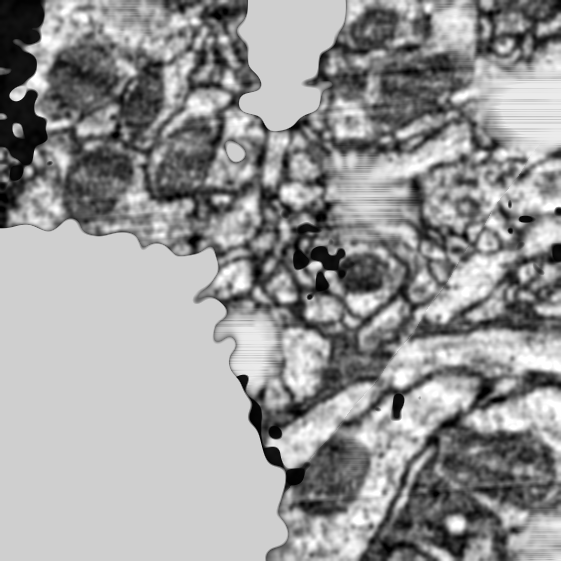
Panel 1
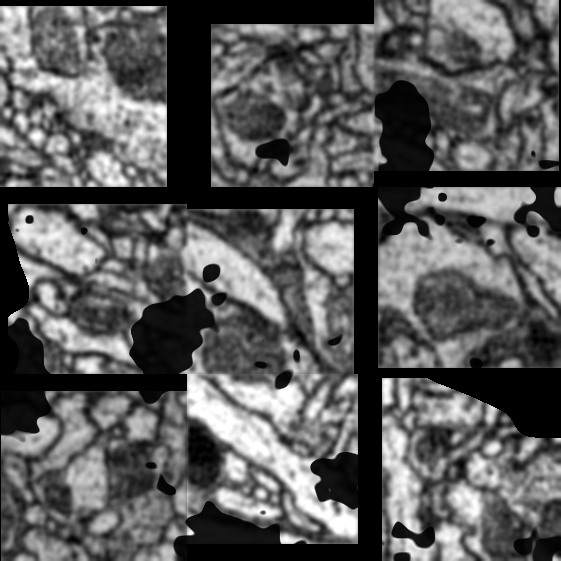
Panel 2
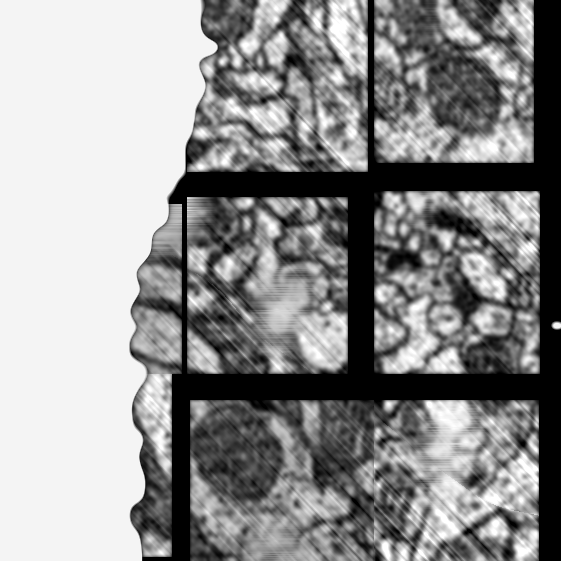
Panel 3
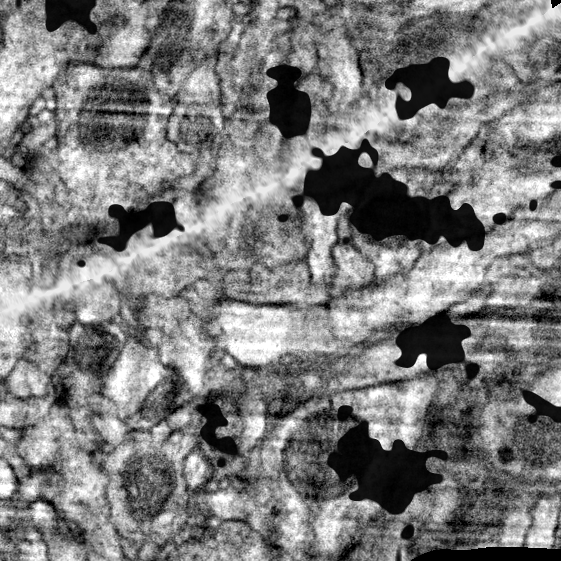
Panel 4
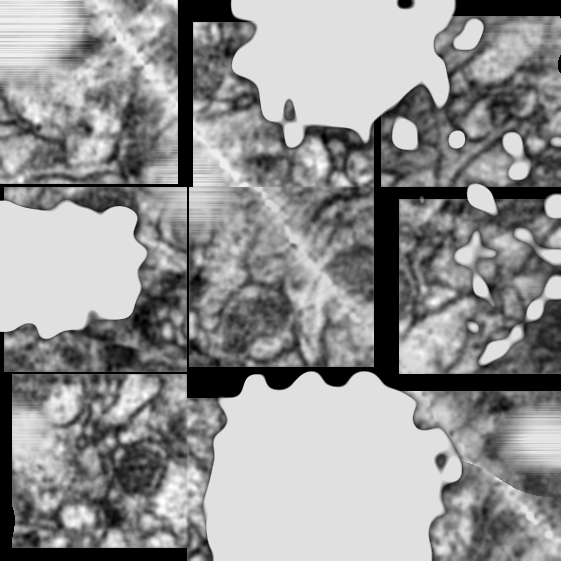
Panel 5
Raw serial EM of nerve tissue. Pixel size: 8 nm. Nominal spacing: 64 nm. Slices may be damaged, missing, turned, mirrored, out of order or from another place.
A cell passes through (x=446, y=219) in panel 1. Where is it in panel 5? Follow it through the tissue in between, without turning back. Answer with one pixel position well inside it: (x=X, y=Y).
(x=501, y=167)

